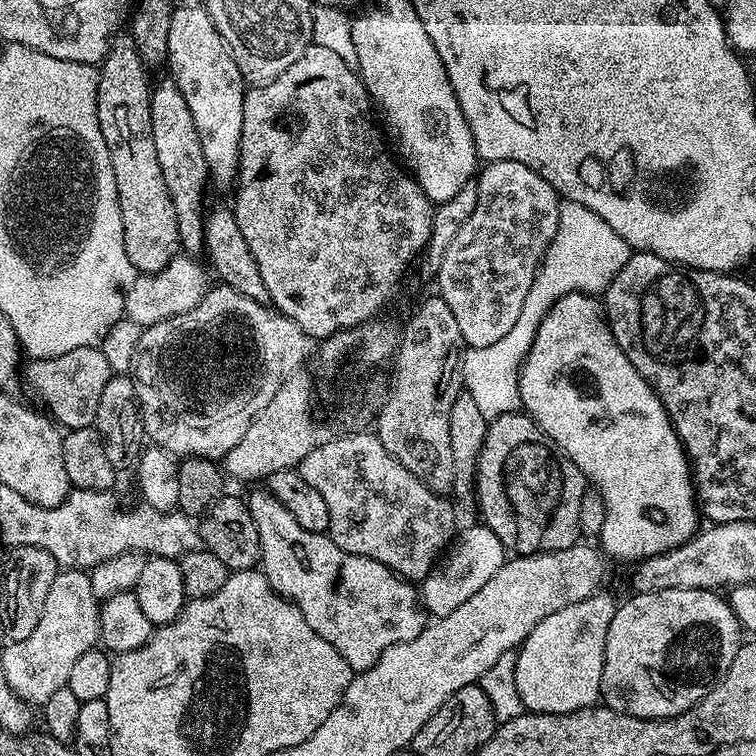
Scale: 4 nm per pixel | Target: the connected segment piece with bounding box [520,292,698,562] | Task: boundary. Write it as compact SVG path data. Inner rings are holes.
M571 292L562 298L558 298L558 302L554 302L552 309L544 315L538 330L534 334L534 342L530 346L528 356L524 359L524 365L520 367L520 402L523 411L529 418L567 454L570 462L574 462L574 466L578 466L578 470L583 474L585 481L591 487L597 488L602 494L602 502L606 502L606 522L600 531L598 544L605 557L611 558L613 556L616 560L639 562L651 556L668 552L671 548L677 548L679 544L685 544L696 535L698 531L698 525L696 525L698 501L688 456L685 454L682 442L670 422L668 412L656 396L656 391L641 378L638 370L634 370L630 358L626 358L626 354L618 346L612 329L608 327L603 303L595 295L587 292ZM647 512L657 512L664 519L664 524L652 524L651 518L644 516Z

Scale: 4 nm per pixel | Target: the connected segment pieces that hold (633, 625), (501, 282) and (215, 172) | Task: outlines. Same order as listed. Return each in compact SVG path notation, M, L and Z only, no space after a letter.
M658 590L636 592L621 603L606 634L606 658L602 666L600 695L607 707L638 718L657 720L670 718L690 710L716 685L734 662L734 654L742 643L742 629L727 599L715 591Z
M494 160L485 163L475 181L478 186L478 206L474 206L474 214L466 218L462 230L458 230L454 242L450 242L446 258L442 258L442 266L434 281L435 287L440 287L437 288L438 295L446 302L446 306L450 306L454 319L458 321L458 330L462 330L462 338L469 348L491 346L513 328L522 310L522 302L526 302L526 294L530 294L536 271L558 230L558 214L562 203L556 188L550 186L546 178L530 170L530 166L522 166L522 162Z
M192 4L185 8L173 7L166 68L172 71L169 72L170 79L176 83L178 90L182 90L182 98L186 98L186 106L190 106L194 126L198 126L198 138L202 138L202 154L206 154L211 183L231 185L240 166L242 106L246 85L228 43L214 26L210 14L206 9Z

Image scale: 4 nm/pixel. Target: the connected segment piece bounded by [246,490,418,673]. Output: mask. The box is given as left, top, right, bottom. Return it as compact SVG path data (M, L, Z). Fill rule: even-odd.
M266 490L250 493L246 496L246 503L262 542L259 567L264 577L278 595L285 596L295 604L314 634L326 638L326 642L330 642L330 646L334 646L334 650L346 658L353 673L364 672L374 666L391 644L409 639L410 634L417 631L418 624L408 620L415 614L416 604L418 608L418 592L409 581L397 576L377 560L342 550L323 532L311 532L298 526L294 514L290 514L290 510L286 510L286 506L282 506L282 502L278 502L278 498Z

